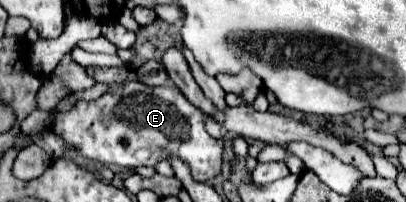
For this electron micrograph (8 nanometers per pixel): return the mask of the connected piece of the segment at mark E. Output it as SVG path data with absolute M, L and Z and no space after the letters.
M87 67L87 73L95 81L109 85L107 95L101 95L95 101L77 101L69 111L51 111L53 123L51 131L59 135L67 147L73 147L83 157L97 161L101 165L119 165L119 167L155 167L159 161L169 157L179 157L191 169L195 181L209 181L221 173L223 165L223 139L215 139L205 131L203 113L195 109L177 87L149 87L137 81L137 73L123 67Z

